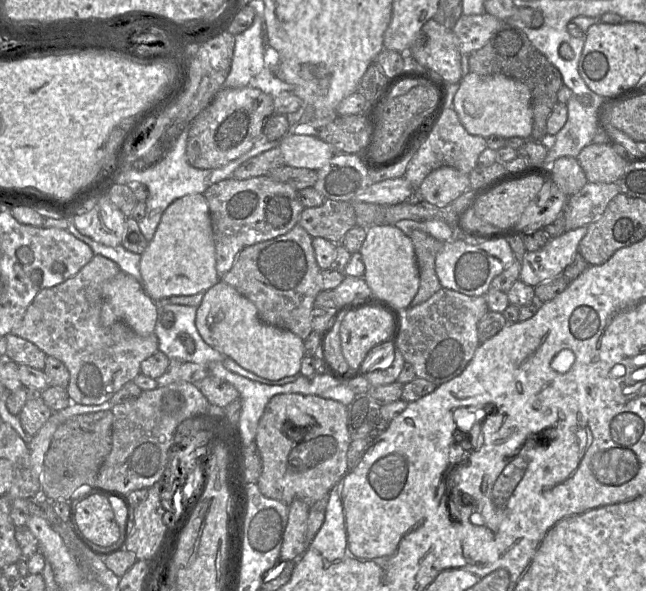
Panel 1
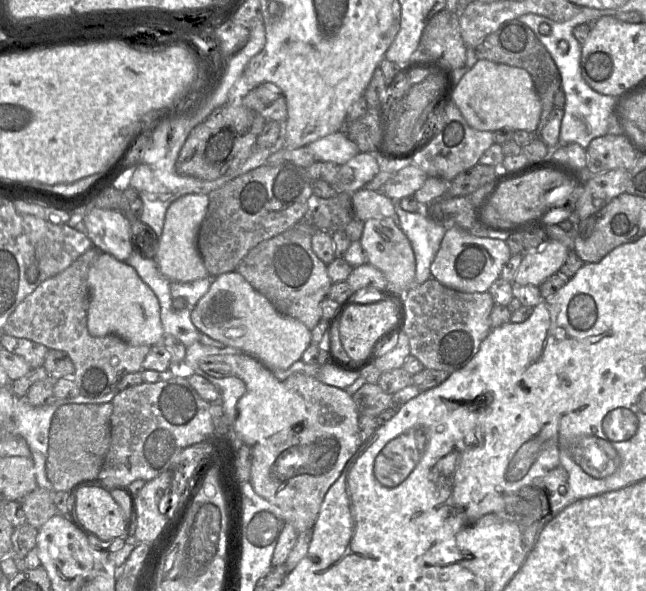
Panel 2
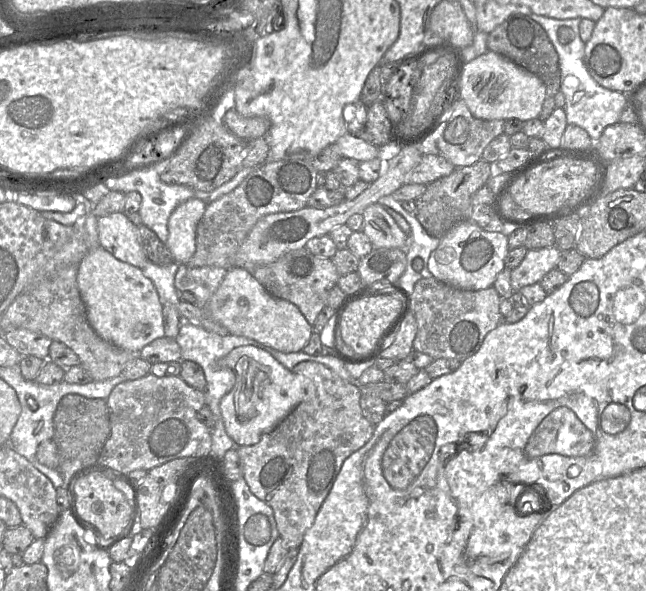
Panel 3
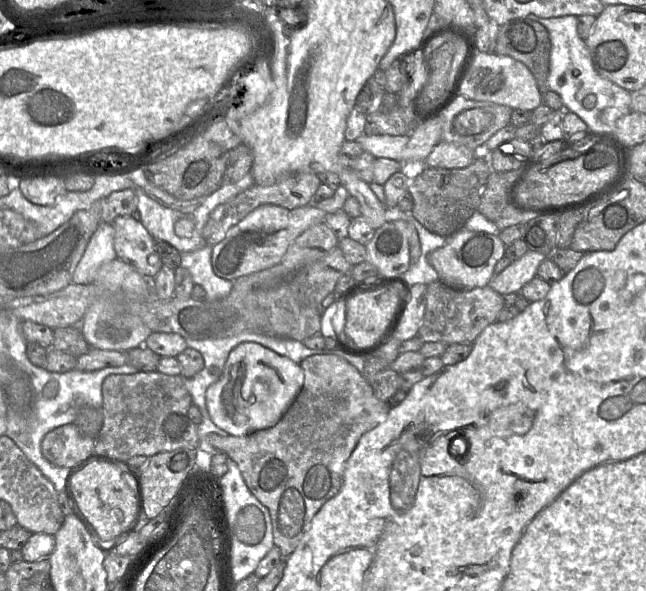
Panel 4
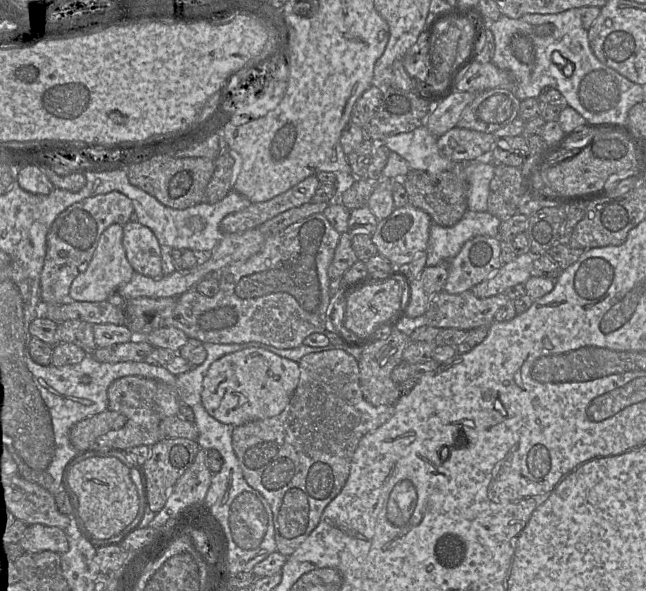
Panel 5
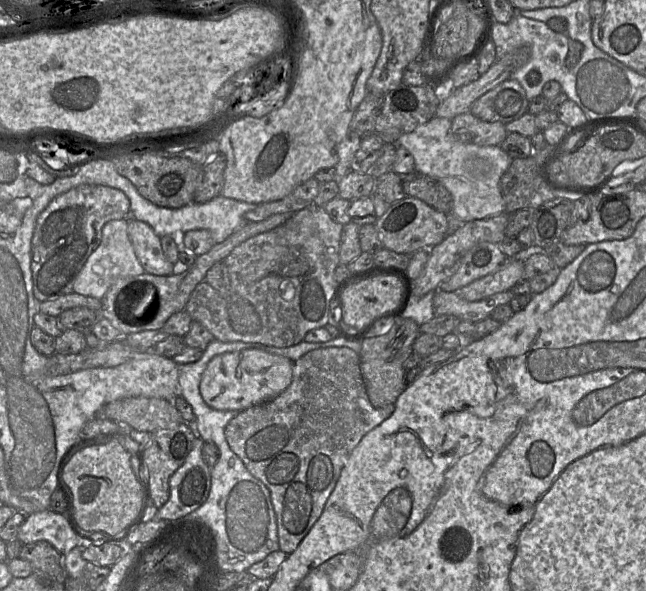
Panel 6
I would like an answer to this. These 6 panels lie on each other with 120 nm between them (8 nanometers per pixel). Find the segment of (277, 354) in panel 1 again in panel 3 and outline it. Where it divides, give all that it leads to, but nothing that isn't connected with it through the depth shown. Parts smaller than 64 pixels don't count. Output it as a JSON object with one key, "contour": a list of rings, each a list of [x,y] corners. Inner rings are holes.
{"contour":[[[244,268],[228,269],[221,284],[207,301],[204,309],[179,300],[178,312],[183,322],[199,322],[203,319],[203,310],[224,326],[229,334],[255,340],[282,353],[302,351],[313,333],[313,325],[308,323],[298,307],[289,301],[272,296]]]}

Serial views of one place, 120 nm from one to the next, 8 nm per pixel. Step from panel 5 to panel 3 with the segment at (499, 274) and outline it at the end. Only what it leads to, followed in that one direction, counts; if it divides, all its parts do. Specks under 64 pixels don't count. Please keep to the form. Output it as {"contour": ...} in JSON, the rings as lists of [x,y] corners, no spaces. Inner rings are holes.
{"contour":[[[556,247],[528,250],[523,261],[511,271],[511,286],[514,292],[540,283],[552,269],[557,268],[561,251]]]}

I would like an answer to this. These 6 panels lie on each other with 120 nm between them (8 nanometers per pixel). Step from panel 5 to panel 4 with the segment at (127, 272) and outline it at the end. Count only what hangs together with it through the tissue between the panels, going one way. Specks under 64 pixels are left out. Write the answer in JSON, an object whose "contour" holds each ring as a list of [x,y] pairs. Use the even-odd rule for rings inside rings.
{"contour":[[[101,221],[73,273],[72,283],[92,283],[100,266],[117,258],[114,235],[112,224]]]}

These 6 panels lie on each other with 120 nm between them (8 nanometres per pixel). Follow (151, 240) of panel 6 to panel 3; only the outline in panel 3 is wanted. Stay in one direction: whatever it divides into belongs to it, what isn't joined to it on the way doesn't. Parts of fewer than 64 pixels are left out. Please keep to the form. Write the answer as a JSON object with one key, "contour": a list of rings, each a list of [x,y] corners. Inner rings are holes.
{"contour":[[[124,213],[98,217],[99,245],[118,260],[144,268],[148,259],[139,242],[139,228]]]}

